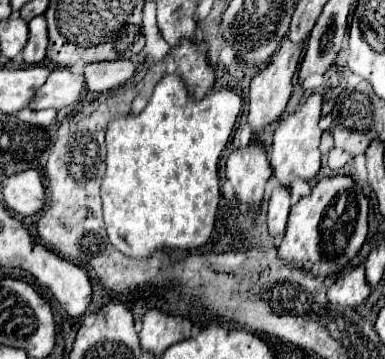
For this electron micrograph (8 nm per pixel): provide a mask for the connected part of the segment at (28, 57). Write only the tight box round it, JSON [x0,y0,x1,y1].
[22,16,48,64]

